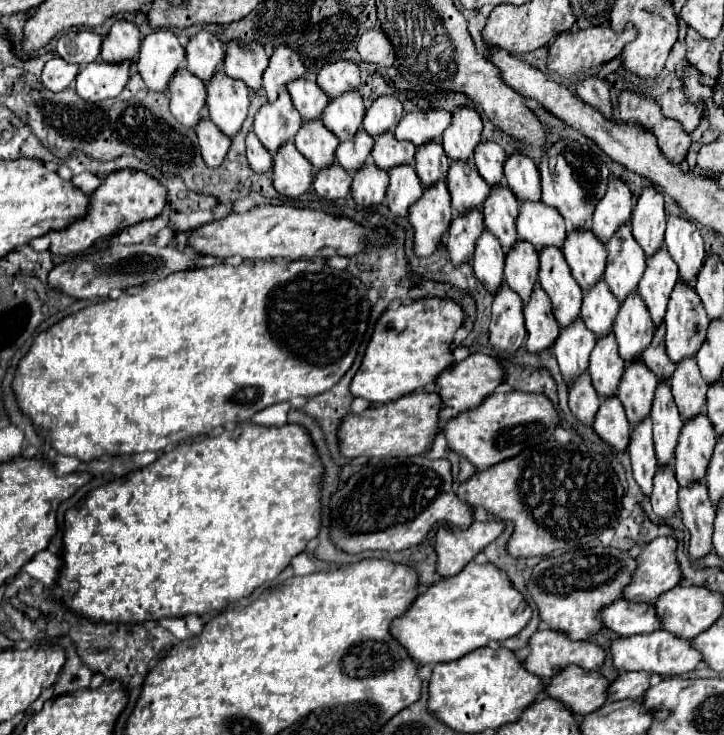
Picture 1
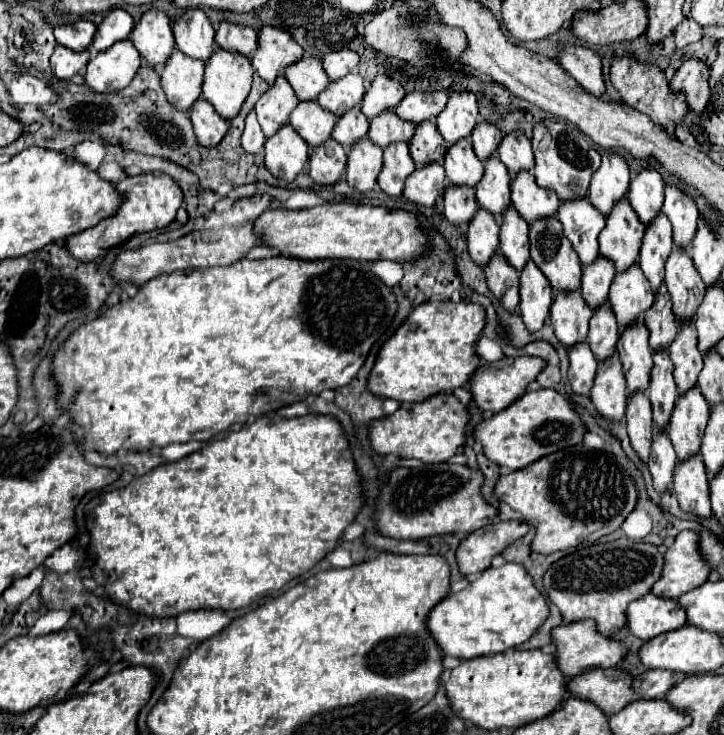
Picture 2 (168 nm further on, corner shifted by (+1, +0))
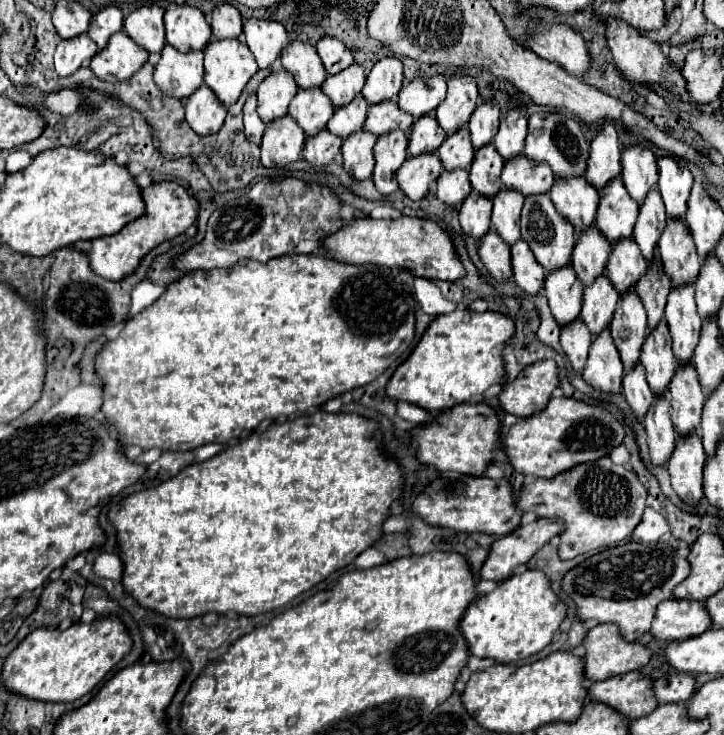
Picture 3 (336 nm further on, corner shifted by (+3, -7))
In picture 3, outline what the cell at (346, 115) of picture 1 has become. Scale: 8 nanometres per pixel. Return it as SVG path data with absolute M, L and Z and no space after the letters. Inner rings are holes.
M354 63L352 67L348 67L336 75L328 75L322 85L322 91L332 99L334 107L338 109L338 107L350 103L362 91L364 81L366 81L364 67Z

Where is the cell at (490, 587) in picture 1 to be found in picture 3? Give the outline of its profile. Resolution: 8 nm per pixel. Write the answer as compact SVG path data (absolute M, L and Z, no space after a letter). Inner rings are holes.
M528 569L502 581L492 593L480 595L466 609L460 629L472 655L510 663L540 653L566 619L566 609L566 603L552 591L550 579L542 571Z

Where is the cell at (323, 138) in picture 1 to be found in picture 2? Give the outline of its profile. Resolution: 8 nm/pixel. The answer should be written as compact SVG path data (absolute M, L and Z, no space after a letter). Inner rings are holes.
M300 102L290 114L290 126L302 136L310 150L314 150L314 146L330 140L336 126L336 116L320 108L318 102Z

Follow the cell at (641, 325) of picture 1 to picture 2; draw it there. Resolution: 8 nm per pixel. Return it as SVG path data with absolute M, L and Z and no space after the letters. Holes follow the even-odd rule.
M638 264L622 274L616 274L614 286L610 286L608 302L620 328L634 326L634 322L640 320L654 304L654 294Z

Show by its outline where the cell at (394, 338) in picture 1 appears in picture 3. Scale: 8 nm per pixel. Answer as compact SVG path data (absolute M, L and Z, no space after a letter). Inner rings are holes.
M456 309L454 313L438 315L412 355L394 371L386 385L388 397L440 413L470 401L474 395L482 395L488 387L504 383L506 369L502 351L514 331L514 319L496 311L476 313L472 309Z

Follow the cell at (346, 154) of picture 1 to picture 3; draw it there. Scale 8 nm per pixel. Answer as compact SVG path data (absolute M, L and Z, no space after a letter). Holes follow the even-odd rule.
M360 93L360 97L354 97L348 105L344 105L344 109L334 111L332 119L328 121L328 131L342 139L352 135L354 131L362 131L366 121L366 111L368 111L368 103Z

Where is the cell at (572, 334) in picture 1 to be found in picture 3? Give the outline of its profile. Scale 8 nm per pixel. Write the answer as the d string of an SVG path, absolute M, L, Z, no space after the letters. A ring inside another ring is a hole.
M572 265L548 273L544 279L544 293L548 297L552 315L560 325L574 321L582 307L582 281L576 277Z

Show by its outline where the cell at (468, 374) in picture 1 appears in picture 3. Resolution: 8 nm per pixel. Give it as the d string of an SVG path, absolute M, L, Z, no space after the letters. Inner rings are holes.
M536 361L534 365L526 367L514 381L506 383L506 389L500 393L500 405L506 413L532 417L548 405L552 391L558 385L560 379L556 361Z

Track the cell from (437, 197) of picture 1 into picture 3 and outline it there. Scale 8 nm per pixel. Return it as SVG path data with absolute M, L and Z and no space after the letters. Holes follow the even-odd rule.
M422 153L420 157L408 157L398 169L396 179L400 183L400 189L412 201L420 201L426 197L430 185L440 177L442 171L444 167L436 153Z

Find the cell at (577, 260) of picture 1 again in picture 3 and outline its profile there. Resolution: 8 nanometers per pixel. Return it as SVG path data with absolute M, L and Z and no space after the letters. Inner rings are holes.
M568 177L568 181L554 181L550 197L556 209L570 219L576 231L590 227L596 219L598 191L586 177Z

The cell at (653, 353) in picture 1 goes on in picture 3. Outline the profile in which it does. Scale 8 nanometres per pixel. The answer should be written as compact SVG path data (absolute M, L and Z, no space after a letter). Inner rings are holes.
M656 249L652 265L648 265L648 273L644 275L644 281L640 281L640 285L636 285L636 291L640 291L640 299L648 313L648 325L652 329L664 317L666 297L670 293L668 277L664 277L664 269L660 269L658 249Z

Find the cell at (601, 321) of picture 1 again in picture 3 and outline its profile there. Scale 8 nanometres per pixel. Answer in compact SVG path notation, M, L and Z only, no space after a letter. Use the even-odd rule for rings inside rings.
M596 225L588 229L588 233L580 233L572 249L572 267L584 285L590 285L598 275L604 273L610 251L612 245L604 241L604 235L600 235Z

